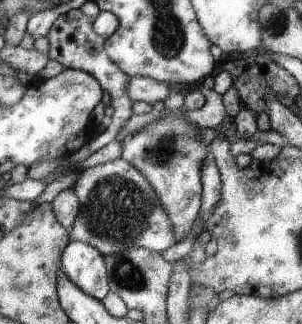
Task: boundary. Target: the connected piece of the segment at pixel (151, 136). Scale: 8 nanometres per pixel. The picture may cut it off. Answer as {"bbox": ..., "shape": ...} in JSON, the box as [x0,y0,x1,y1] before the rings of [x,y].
{"bbox":[120,108,208,241],"shape":[[[174,108],[158,121],[127,136],[121,143],[120,158],[132,163],[153,185],[162,207],[166,209],[173,221],[174,235],[178,241],[189,236],[192,223],[200,211],[202,161],[206,159],[208,153],[206,153],[206,145],[200,139],[194,139],[198,137],[198,133],[200,133],[198,126],[190,123],[186,112]]]}

